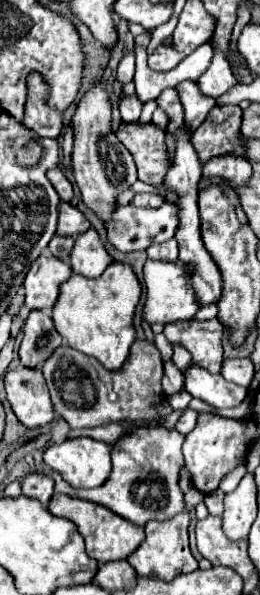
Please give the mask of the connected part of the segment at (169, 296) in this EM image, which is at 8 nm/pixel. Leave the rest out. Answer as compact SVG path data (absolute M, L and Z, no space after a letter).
M146 260L144 264L144 282L146 282L146 300L142 308L142 320L148 324L168 324L176 320L192 320L198 312L198 302L194 296L192 286L188 286L188 280L184 276L184 268L170 264L170 262L158 262L158 260Z

